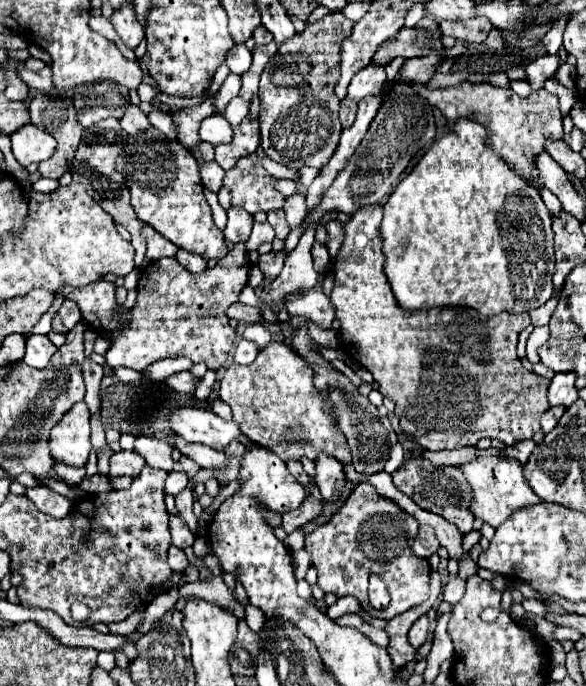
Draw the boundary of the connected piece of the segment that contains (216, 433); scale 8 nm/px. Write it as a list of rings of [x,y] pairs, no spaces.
[[[195,407],[177,409],[171,417],[171,427],[189,443],[201,443],[215,451],[225,451],[233,439],[243,433],[235,421],[225,421],[211,411]]]

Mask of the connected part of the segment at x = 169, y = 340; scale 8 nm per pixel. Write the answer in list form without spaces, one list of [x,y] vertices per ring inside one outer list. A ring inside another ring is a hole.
[[[237,243],[219,263],[203,273],[189,273],[177,259],[159,259],[143,269],[145,281],[139,281],[137,303],[125,313],[117,303],[113,283],[95,281],[85,287],[61,287],[55,295],[75,299],[87,323],[115,325],[111,331],[101,331],[109,341],[105,363],[111,369],[129,367],[143,371],[147,365],[165,357],[189,357],[193,363],[205,363],[209,369],[219,369],[235,341],[235,329],[225,317],[225,309],[239,299],[241,289],[247,285],[249,259],[243,243]]]

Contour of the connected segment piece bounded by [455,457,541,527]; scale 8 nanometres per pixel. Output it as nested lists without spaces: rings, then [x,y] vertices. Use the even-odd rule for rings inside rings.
[[[475,457],[463,465],[455,465],[463,471],[467,483],[471,485],[471,511],[477,519],[483,519],[485,523],[499,527],[507,515],[513,511],[527,507],[531,503],[539,503],[541,499],[531,491],[527,479],[523,477],[521,463],[511,457]]]

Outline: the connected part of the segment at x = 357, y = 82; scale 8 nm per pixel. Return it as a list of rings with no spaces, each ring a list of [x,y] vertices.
[[[367,65],[361,73],[356,73],[351,79],[351,87],[347,97],[353,101],[361,101],[367,95],[379,95],[383,85],[385,85],[387,77],[385,77],[385,69],[379,65]]]

